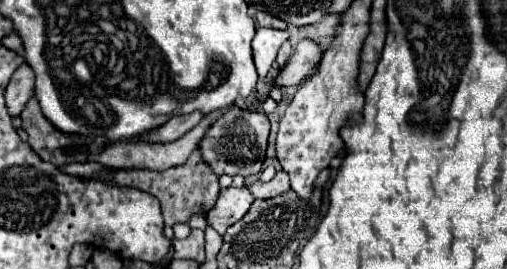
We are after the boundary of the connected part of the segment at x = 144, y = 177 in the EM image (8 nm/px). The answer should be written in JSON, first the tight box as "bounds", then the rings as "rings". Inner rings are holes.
{"bounds":[96,147,220,227],"rings":[[[196,147],[182,167],[170,167],[166,171],[150,171],[146,167],[124,167],[124,169],[104,167],[96,179],[108,185],[132,187],[132,189],[140,189],[154,195],[162,205],[162,215],[166,225],[172,227],[176,223],[188,223],[192,215],[204,217],[218,201],[218,193],[220,193],[218,175],[214,175],[212,169],[200,169],[200,167],[202,167],[202,155],[200,155],[200,149]]]}

